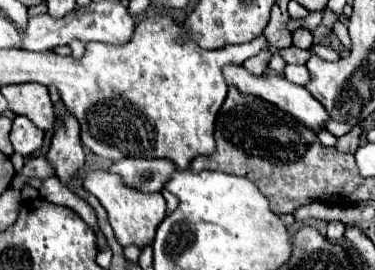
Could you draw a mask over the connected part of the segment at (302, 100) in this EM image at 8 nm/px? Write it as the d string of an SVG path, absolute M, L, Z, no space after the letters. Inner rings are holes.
M226 66L224 76L226 76L228 84L238 86L244 94L248 92L248 94L260 96L260 98L264 98L264 100L276 104L280 110L286 110L288 114L292 114L294 118L298 118L304 126L308 126L308 128L314 130L314 132L326 128L326 124L330 122L330 116L328 116L328 112L324 110L324 106L322 106L310 92L306 92L304 86L292 84L292 82L288 82L284 76L278 76L278 74L262 74L262 76L254 76L254 74L250 74L250 72L246 72L242 66Z

